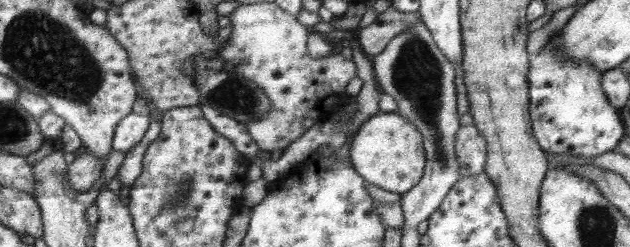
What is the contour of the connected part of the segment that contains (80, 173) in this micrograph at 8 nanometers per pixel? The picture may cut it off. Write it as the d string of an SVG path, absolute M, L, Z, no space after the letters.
M84 152L68 158L66 179L68 187L82 192L94 187L94 182L100 177L102 160Z

